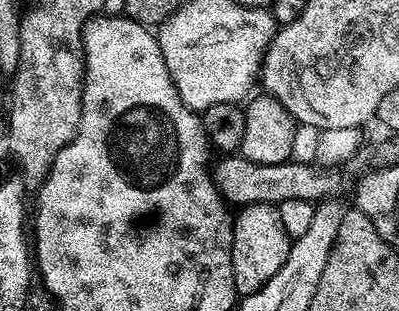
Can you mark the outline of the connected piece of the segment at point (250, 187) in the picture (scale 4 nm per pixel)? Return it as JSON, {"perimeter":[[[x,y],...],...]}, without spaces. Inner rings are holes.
{"perimeter":[[[223,156],[219,163],[214,163],[213,177],[215,189],[228,203],[236,202],[236,207],[252,206],[258,202],[277,204],[281,200],[309,200],[318,203],[332,193],[335,182],[330,173],[311,169],[296,160],[288,160],[281,164],[257,164],[242,156]]]}

